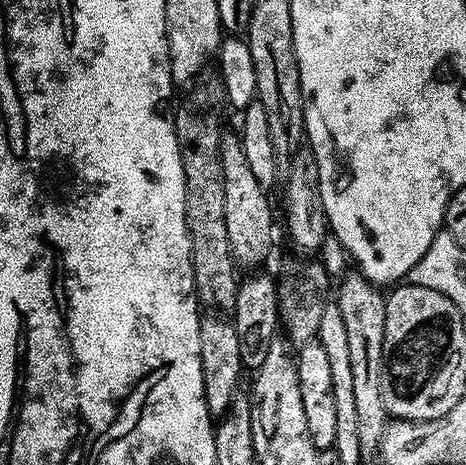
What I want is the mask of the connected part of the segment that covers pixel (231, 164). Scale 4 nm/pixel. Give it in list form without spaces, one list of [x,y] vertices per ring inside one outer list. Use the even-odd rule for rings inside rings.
[[[226,133],[222,137],[220,156],[226,185],[226,235],[230,237],[232,258],[241,268],[256,269],[272,247],[272,203],[268,200],[269,192],[254,178],[254,172],[246,161],[246,153],[242,153],[239,134]]]

